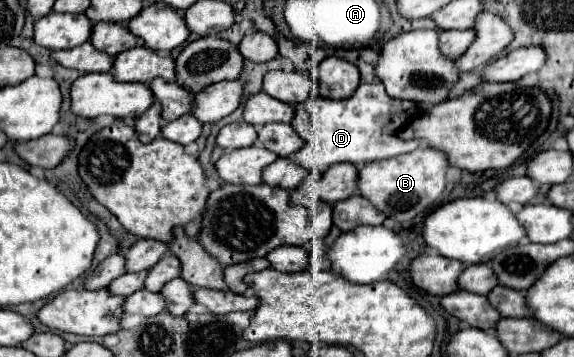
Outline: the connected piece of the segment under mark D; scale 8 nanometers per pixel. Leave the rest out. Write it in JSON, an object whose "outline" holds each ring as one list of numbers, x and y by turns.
{"outline":[[382,82,360,84,356,94,346,100,324,100,320,96,308,98,304,102,304,110,302,110,302,104,294,106,292,126,298,132,298,136,302,138,302,134,308,128,308,118,310,118,314,132,316,132,316,138,310,138,310,140,316,140,316,142,304,142,300,152,294,152,286,158,290,158,292,162,300,164,306,170,314,170,314,168,324,170,338,162,352,162,358,166,358,164,368,164,374,160,394,158,394,156,412,152,418,146,422,146,424,142,400,140,396,136,396,132,402,130,416,112,418,112,416,102,390,98,386,94]]}

